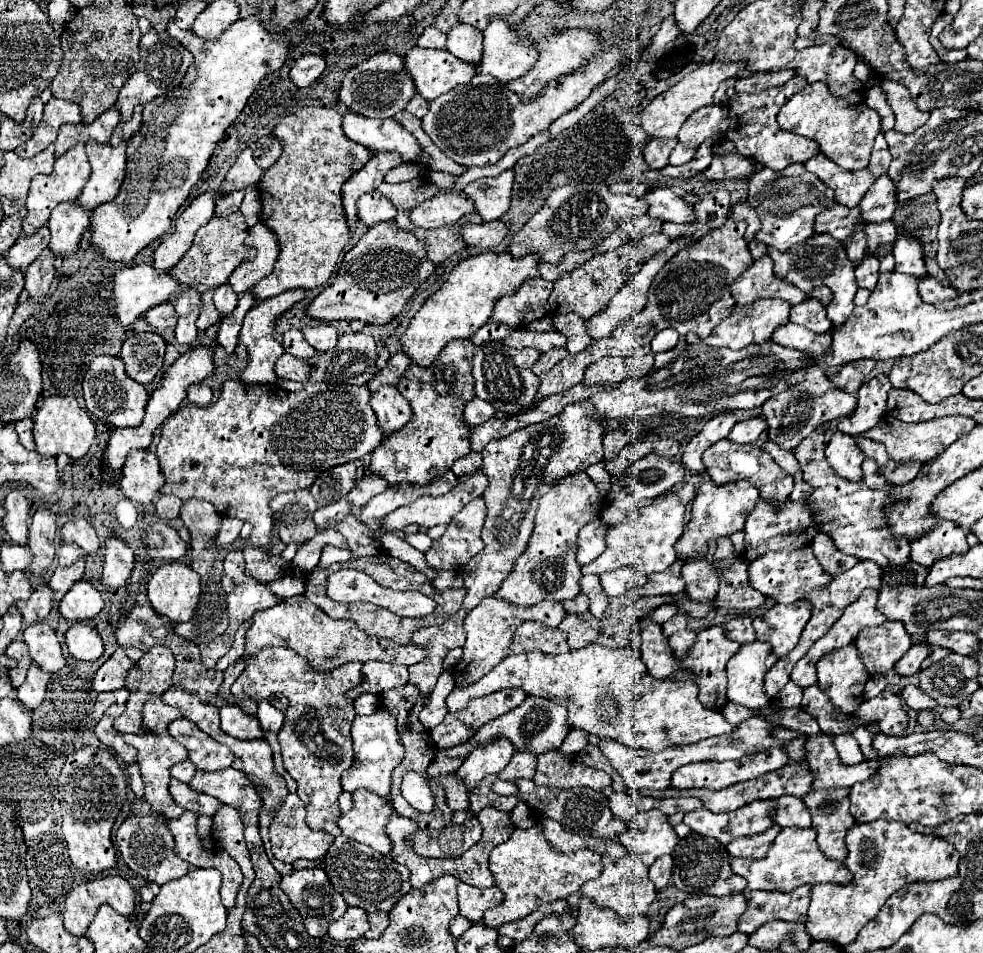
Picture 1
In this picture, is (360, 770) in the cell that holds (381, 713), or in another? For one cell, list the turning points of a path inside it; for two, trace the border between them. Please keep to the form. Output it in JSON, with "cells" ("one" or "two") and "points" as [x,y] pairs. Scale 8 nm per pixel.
{"cells":"one","points":[[393,755],[362,772]]}

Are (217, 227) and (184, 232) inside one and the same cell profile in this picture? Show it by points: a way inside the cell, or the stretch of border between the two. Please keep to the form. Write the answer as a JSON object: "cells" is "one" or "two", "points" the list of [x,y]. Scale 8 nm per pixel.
{"cells":"two","points":[[170,273],[174,266],[184,257],[184,254],[188,252],[190,246],[192,246],[198,228],[207,224],[215,215]]}

